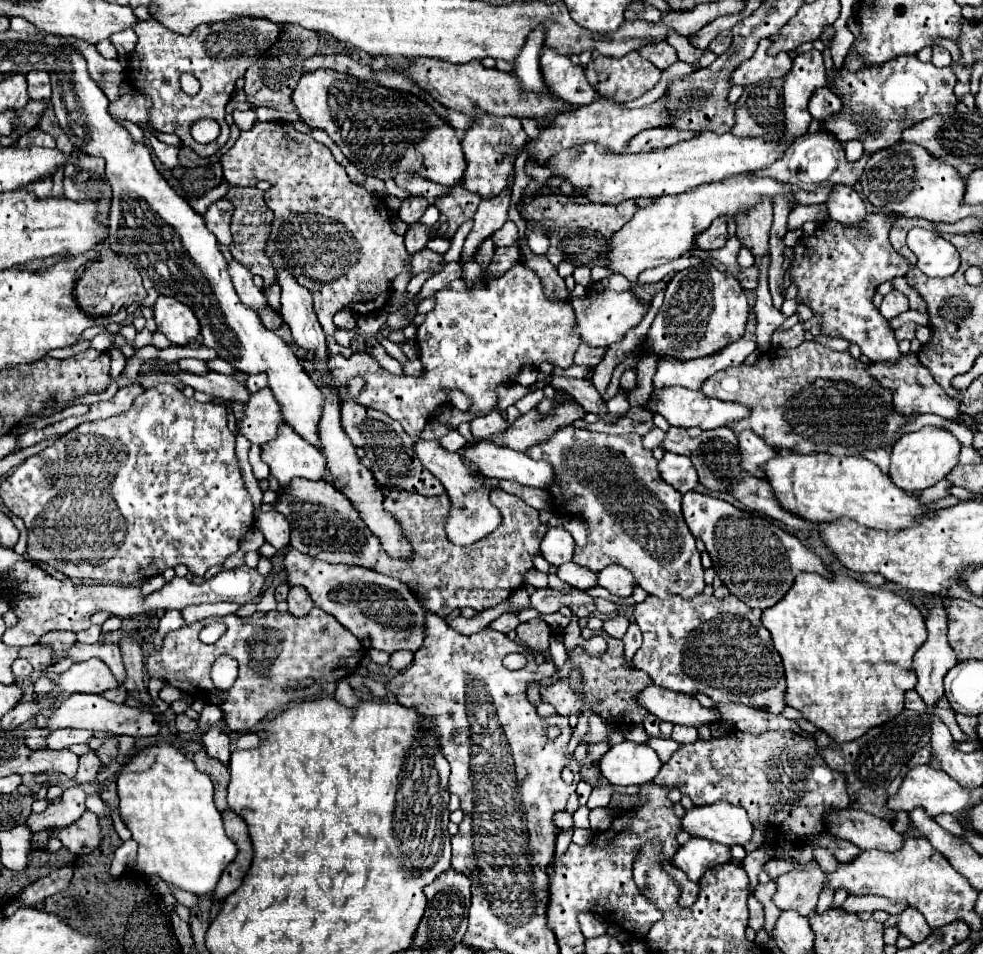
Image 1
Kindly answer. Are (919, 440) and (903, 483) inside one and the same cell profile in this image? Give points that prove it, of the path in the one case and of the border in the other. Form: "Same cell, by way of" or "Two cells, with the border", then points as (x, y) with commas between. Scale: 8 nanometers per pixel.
Same cell, by way of (922, 466), (911, 486)

